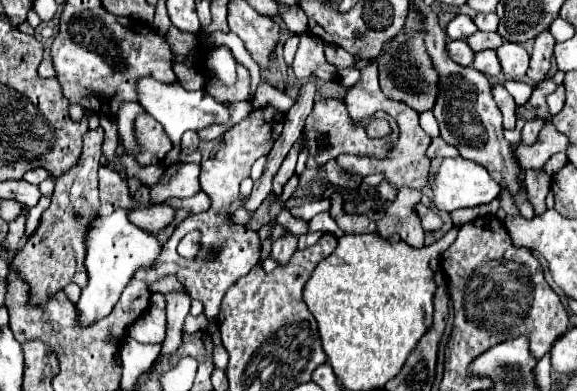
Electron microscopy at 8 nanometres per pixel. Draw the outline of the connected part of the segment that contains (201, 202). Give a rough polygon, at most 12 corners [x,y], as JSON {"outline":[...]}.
{"outline":[[203,191],[187,199],[171,199],[175,209],[192,213],[209,209],[211,200]]}

